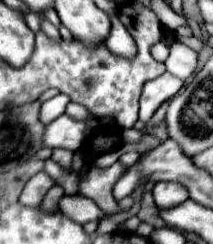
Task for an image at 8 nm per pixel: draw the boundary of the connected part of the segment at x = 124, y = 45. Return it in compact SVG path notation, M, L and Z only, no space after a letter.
M110 16L111 34L105 40L107 48L111 52L115 52L117 56L133 56L135 54L135 42L131 38L131 34L125 30L125 26L117 20L117 16Z

